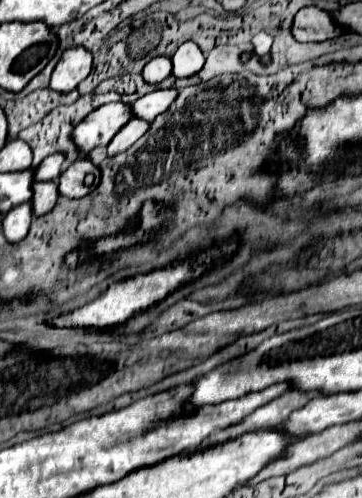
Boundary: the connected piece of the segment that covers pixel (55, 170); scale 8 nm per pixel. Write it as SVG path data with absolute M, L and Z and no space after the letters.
M51 154L47 156L37 168L35 168L35 182L39 180L53 180L61 174L61 164L65 156L63 154Z

